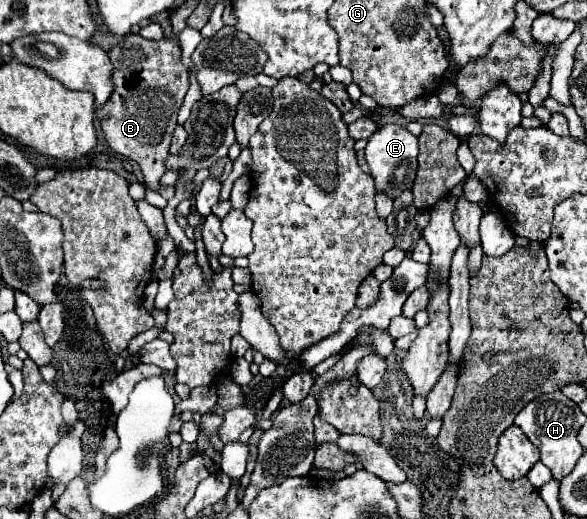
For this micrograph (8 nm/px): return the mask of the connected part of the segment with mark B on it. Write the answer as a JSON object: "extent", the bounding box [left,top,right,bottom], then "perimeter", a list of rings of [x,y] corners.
{"extent":[96,35,188,189],"perimeter":[[[126,35],[122,43],[118,43],[112,51],[110,51],[110,61],[114,65],[114,93],[110,97],[110,101],[100,107],[96,111],[96,117],[100,119],[100,127],[104,131],[104,137],[108,141],[108,145],[128,157],[134,159],[142,173],[144,173],[144,183],[150,185],[152,189],[158,189],[160,185],[160,177],[164,173],[164,161],[168,157],[168,147],[172,141],[172,133],[176,127],[176,117],[178,111],[182,107],[184,95],[188,91],[188,69],[182,65],[180,61],[180,47],[168,39],[162,41],[146,41],[140,35]]]}

